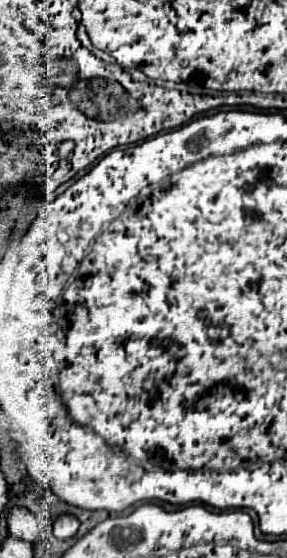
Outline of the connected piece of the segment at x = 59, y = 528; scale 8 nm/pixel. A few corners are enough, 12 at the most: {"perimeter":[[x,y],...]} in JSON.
{"perimeter":[[71,514],[59,516],[53,534],[69,540],[79,530],[79,520]]}

